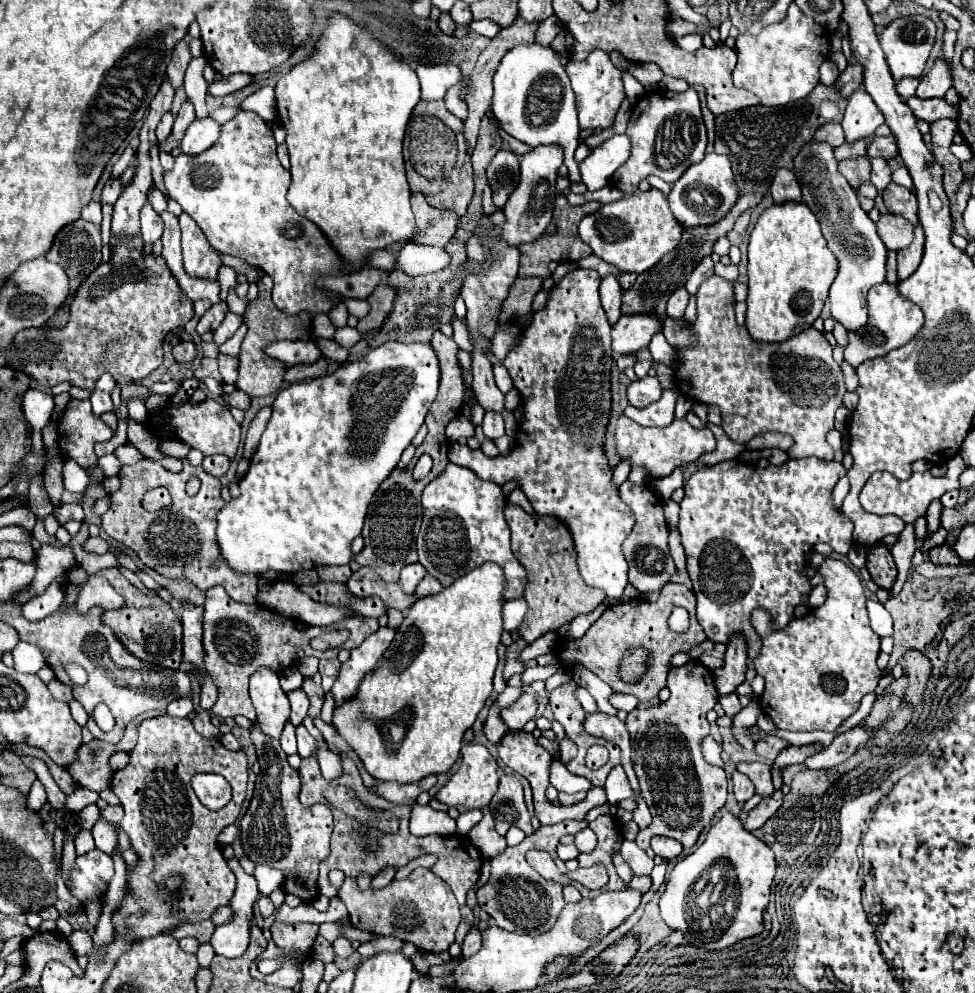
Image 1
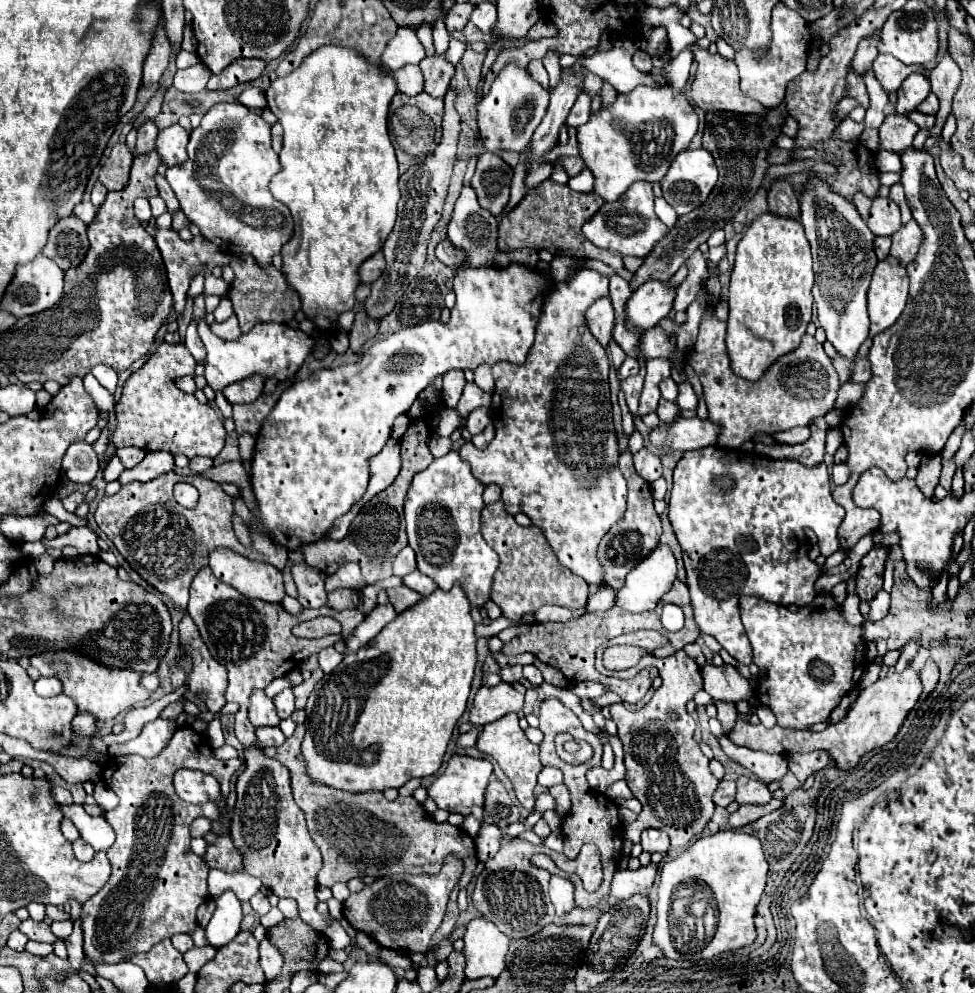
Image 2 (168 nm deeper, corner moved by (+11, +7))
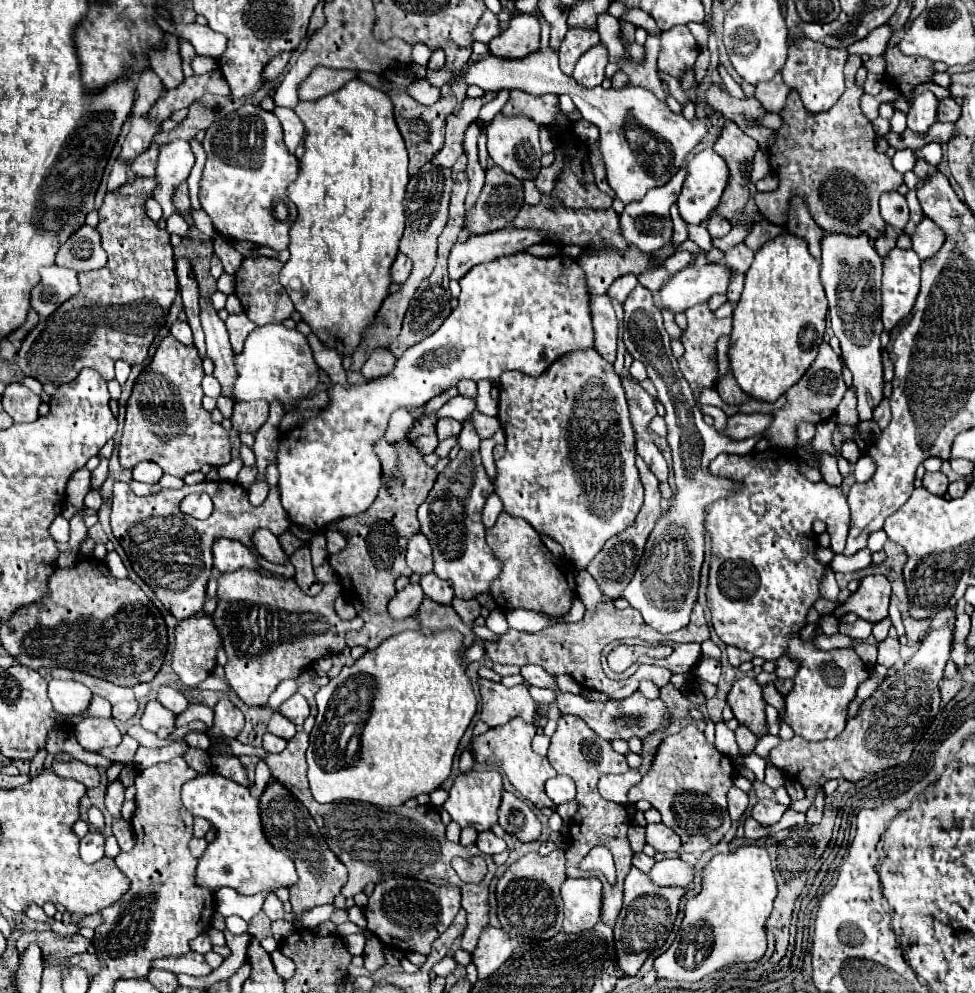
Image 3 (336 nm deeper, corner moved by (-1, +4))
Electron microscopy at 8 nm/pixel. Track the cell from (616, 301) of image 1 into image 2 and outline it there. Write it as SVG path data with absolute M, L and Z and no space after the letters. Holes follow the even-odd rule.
M601 297L597 299L585 313L587 319L587 327L591 329L591 333L599 339L599 343L603 347L607 347L607 343L611 341L611 333L613 333L613 305L609 297Z

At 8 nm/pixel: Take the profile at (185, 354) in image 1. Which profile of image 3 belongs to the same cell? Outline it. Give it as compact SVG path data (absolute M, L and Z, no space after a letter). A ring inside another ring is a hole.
M175 320L173 326L171 326L171 334L183 342L183 344L193 344L193 334L191 334L191 328L187 322L181 322L181 320Z

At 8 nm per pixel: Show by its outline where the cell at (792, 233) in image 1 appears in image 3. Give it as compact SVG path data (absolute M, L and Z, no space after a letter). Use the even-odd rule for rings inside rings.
M783 234L765 242L745 274L741 300L733 310L733 332L729 336L727 356L739 388L759 402L775 402L783 396L793 384L797 384L797 380L801 380L817 358L825 334L825 316L827 298L819 280L819 262L809 254L805 240L799 240L793 234Z

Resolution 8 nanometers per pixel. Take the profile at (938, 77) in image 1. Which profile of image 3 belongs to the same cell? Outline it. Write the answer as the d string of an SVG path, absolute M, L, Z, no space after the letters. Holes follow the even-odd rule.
M933 92L919 94L913 100L911 110L907 114L907 128L911 128L913 132L919 132L919 134L925 134L937 120L937 104L939 104L939 100L935 98Z

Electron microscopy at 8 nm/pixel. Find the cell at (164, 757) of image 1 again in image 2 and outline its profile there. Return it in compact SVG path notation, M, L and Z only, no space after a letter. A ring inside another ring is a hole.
M179 727L169 743L169 749L165 749L161 755L153 759L147 759L141 755L125 755L125 757L111 759L107 765L103 765L103 779L119 797L119 805L111 811L105 811L107 823L117 833L117 841L111 845L111 849L107 849L107 857L113 865L113 873L109 881L103 885L103 889L95 893L87 903L83 903L83 909L81 909L83 933L85 933L85 955L93 963L121 963L121 961L127 961L135 953L149 951L161 939L173 937L175 933L191 933L197 925L197 919L195 919L197 907L205 903L207 899L211 899L209 887L207 887L209 867L205 865L205 859L201 861L201 857L191 851L189 827L197 817L209 817L209 819L221 817L221 809L219 805L213 805L213 801L203 803L203 805L191 805L191 803L181 801L181 797L177 797L173 789L173 773L181 767L213 773L213 777L217 777L217 781L221 783L221 791L223 791L221 801L225 801L229 795L229 781L233 773L241 767L241 761L217 759L203 733L199 735L191 727Z

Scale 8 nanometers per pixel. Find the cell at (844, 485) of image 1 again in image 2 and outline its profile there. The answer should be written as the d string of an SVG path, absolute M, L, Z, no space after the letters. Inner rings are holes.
M845 463L835 465L835 467L831 469L831 479L833 479L835 485L843 485L843 483L849 479L849 469L847 469L847 465L845 465Z

